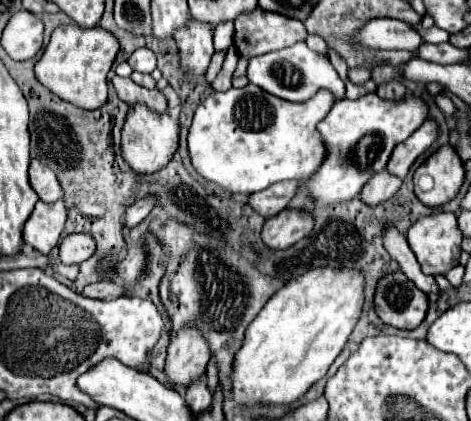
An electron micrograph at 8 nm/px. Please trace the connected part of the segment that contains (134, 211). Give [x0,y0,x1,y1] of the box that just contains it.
[123,195,157,229]

